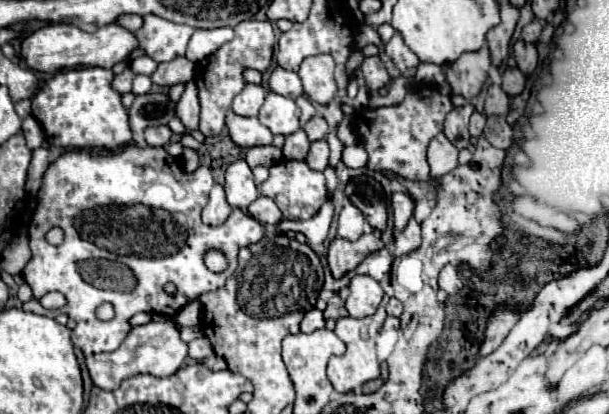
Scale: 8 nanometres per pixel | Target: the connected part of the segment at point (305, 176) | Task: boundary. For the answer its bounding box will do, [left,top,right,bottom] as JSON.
[258,159,326,221]

